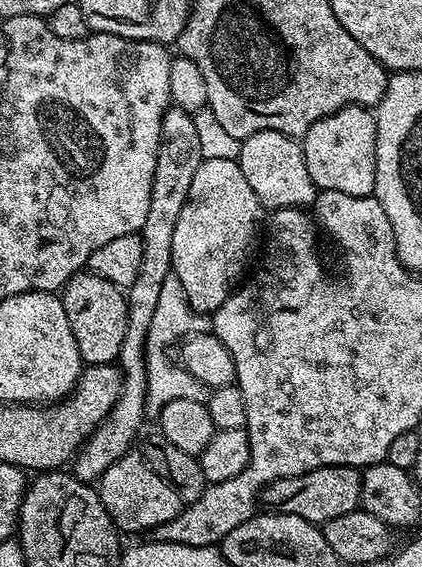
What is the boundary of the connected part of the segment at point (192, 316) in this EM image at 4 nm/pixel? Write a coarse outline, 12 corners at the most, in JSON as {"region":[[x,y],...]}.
{"region":[[169,276],[147,331],[145,415],[160,418],[175,399],[208,402],[211,390],[169,358],[208,316],[187,303]]}

